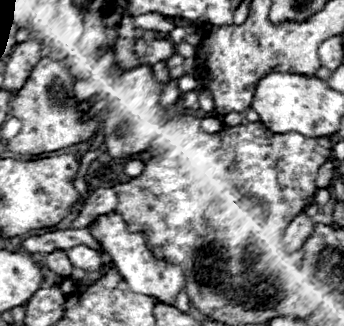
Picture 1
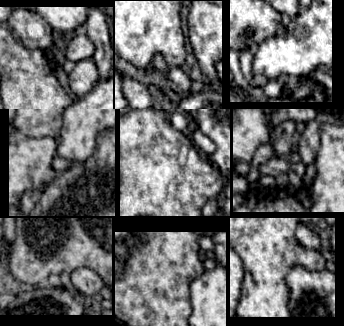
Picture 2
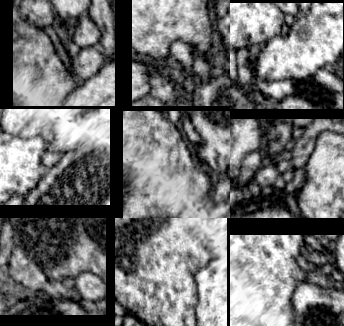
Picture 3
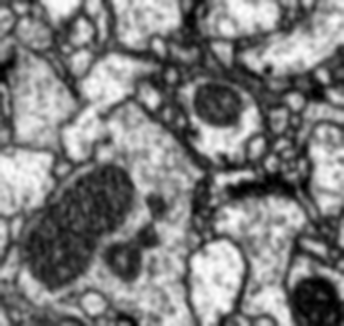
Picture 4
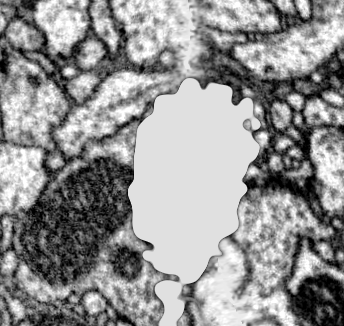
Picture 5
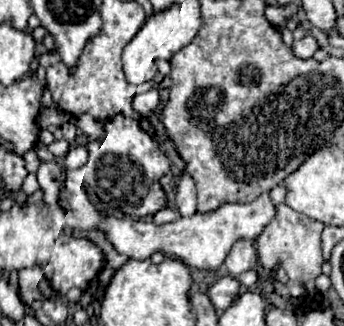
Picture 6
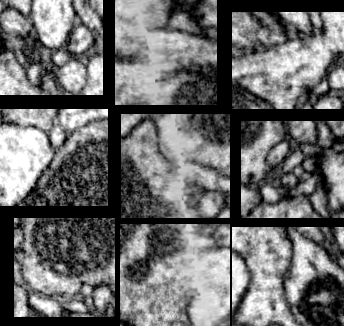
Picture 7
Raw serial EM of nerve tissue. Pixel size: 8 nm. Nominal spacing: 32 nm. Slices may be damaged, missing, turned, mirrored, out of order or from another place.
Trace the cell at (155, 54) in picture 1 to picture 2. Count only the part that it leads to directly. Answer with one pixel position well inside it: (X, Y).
(282, 141)

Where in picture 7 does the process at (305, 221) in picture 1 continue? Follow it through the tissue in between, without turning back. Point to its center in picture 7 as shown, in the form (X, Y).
(102, 297)

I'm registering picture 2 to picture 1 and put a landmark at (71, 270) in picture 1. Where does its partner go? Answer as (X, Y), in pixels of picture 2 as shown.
(71, 59)

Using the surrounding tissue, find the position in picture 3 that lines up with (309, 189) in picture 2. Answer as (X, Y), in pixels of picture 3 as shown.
(295, 195)

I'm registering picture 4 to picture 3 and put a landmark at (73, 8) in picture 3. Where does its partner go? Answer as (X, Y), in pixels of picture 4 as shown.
(65, 8)

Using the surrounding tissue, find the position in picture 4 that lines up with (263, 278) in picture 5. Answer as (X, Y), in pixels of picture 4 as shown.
(260, 273)

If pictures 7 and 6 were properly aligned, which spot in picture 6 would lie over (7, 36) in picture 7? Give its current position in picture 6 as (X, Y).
(294, 310)

